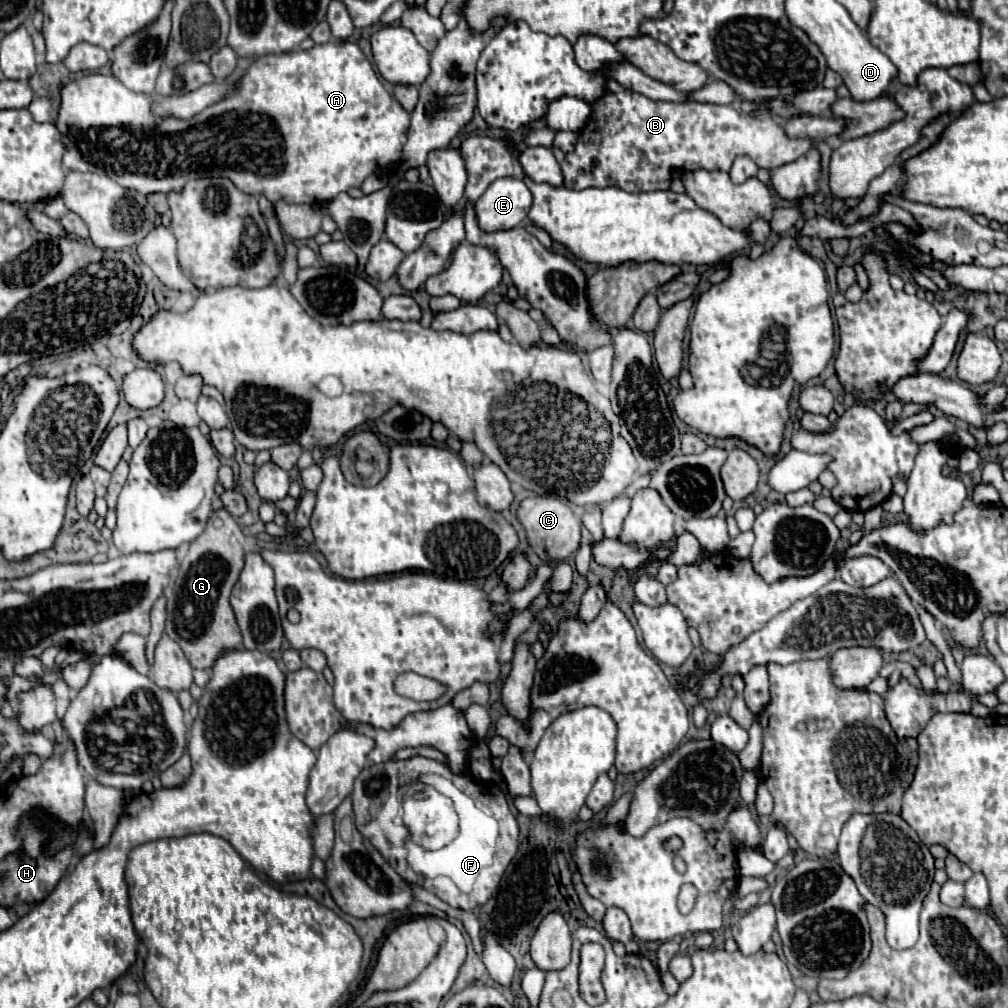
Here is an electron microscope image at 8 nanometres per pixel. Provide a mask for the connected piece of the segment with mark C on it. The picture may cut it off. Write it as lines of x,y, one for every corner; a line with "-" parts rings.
553,495
523,499
521,507
517,511
517,519
523,525
523,529
527,531
527,541
531,545
531,549
547,565
557,565
559,561
569,559
579,549
581,521
565,503
561,503

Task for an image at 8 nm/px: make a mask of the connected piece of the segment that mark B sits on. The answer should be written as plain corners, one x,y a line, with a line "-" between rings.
615,79
605,81
605,95
591,105
591,117
579,131
575,151
561,163
567,189
615,185
629,193
669,191
671,173
677,171
729,171
737,155
749,155
759,167
775,169
791,163
811,149
811,139
789,137
777,117
741,115
735,103
667,103
621,87

